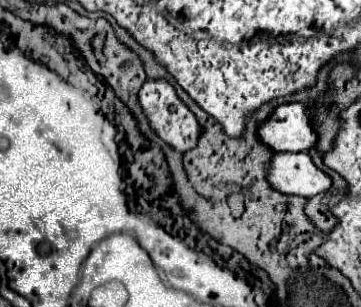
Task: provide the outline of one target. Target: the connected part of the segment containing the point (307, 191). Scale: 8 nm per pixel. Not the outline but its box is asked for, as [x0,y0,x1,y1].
[269,151,333,199]

